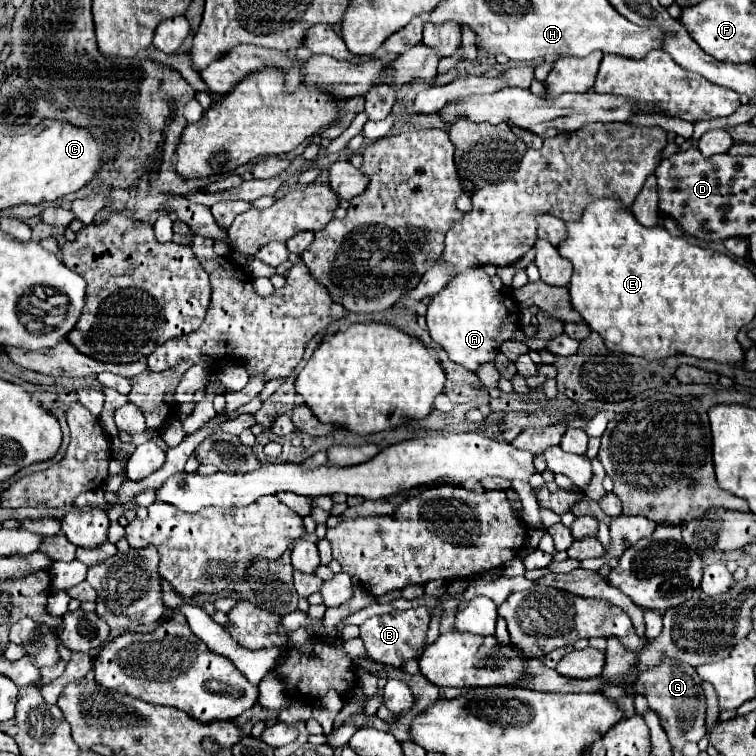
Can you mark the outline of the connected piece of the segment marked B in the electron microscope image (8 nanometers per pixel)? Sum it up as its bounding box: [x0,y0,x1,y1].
[360,605,430,669]

